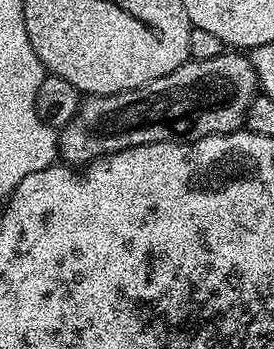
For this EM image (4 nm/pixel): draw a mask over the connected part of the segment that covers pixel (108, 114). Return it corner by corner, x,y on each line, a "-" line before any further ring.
226,50
218,58
206,58
205,60
188,59
182,66
178,66
178,70
174,70
170,74
166,74
162,78
158,78
154,82
147,84
145,88
135,88
134,90
126,90
118,94
110,94
109,96
90,96
81,99
80,109
74,114
74,118
70,118
70,122
66,122
64,128
59,129
56,138
56,150
59,159
68,166
83,166
99,160
102,156
109,156
115,152
121,152
127,148
137,148
143,144
171,144
173,142
187,142
189,140
197,140
198,138
206,138
207,136
217,136
218,134
226,134
227,132
237,131
243,125
244,116
248,112
250,102
258,95
258,81
256,79
256,71
252,65
251,59
247,55
241,54
236,50

